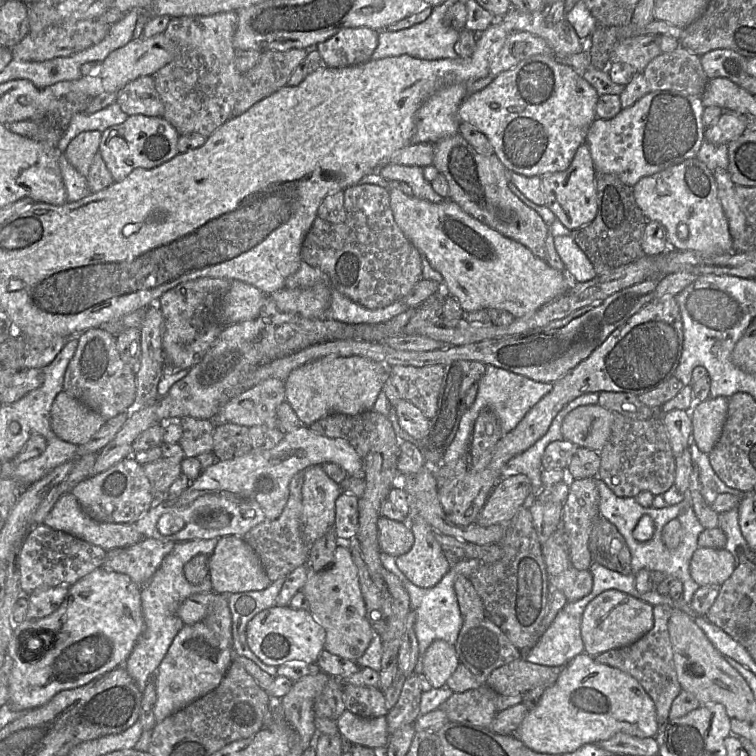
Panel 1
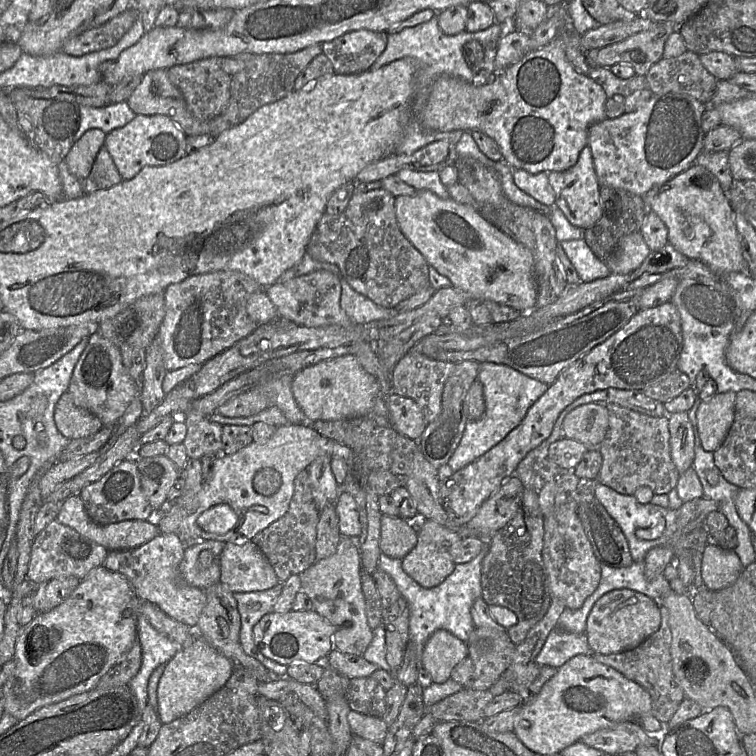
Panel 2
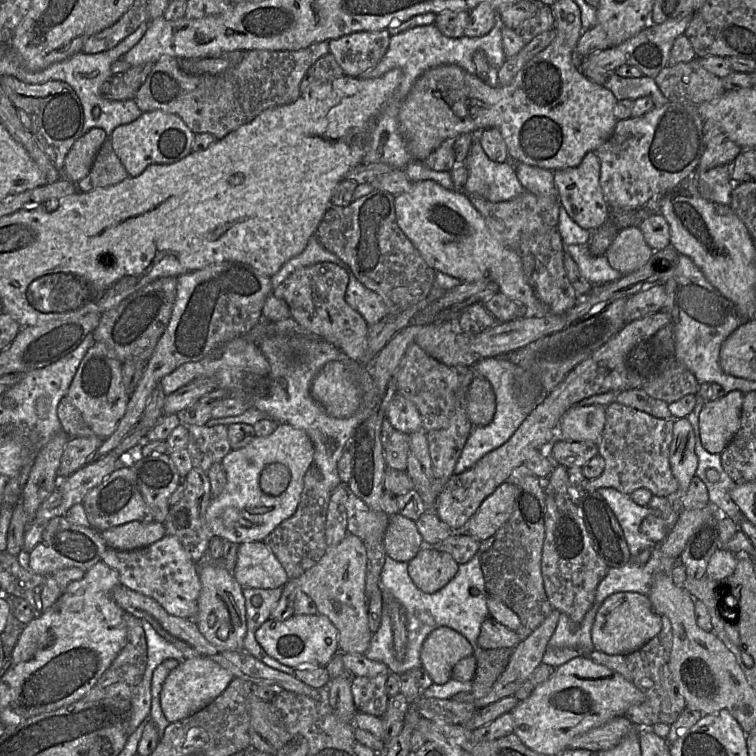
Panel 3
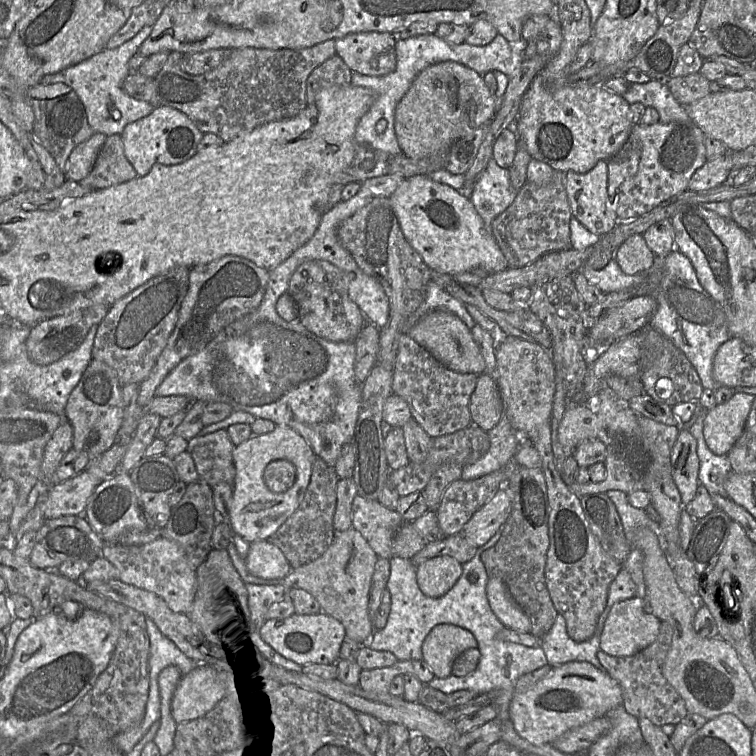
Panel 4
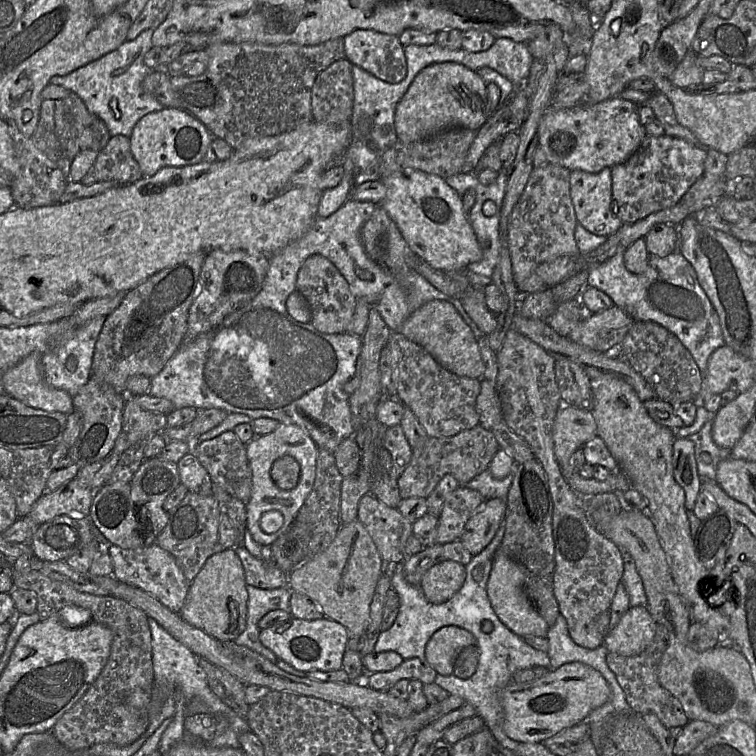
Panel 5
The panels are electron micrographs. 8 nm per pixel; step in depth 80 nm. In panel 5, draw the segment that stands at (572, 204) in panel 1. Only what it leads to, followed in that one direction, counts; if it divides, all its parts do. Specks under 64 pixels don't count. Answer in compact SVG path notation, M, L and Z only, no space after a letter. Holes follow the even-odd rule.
M611 168L590 173L570 171L570 196L579 222L586 230L610 236L624 224L611 210Z

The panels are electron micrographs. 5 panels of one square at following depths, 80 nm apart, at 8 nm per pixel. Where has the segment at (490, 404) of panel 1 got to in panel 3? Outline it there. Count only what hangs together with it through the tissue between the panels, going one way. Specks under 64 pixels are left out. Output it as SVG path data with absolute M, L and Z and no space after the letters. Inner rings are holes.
M507 357L482 358L473 366L476 375L487 379L491 383L496 397L496 411L491 423L483 427L472 427L455 465L455 474L460 474L471 468L484 455L507 442L527 417L528 412L520 405L515 392L515 380L513 376L515 368L517 366L511 363Z

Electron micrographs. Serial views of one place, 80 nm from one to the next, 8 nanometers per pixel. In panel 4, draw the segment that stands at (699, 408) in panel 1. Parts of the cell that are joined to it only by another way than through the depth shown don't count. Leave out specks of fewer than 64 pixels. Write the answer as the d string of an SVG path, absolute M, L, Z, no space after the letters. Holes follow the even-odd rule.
M736 392L729 401L707 410L703 434L716 455L727 455L743 433L755 395Z

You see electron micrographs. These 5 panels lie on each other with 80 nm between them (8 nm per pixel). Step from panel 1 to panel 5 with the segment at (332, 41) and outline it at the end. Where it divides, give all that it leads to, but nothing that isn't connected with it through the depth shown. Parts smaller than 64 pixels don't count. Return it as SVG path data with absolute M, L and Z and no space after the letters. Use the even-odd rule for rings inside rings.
M356 29L343 38L345 58L375 77L391 84L407 74L403 45L396 35Z

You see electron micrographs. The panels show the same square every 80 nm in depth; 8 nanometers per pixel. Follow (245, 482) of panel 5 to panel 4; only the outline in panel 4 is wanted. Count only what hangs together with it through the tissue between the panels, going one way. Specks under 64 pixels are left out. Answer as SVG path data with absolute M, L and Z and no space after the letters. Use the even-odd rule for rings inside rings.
M220 429L191 438L187 452L192 456L200 478L212 487L220 482L233 484L236 473L232 457L234 447L228 431Z

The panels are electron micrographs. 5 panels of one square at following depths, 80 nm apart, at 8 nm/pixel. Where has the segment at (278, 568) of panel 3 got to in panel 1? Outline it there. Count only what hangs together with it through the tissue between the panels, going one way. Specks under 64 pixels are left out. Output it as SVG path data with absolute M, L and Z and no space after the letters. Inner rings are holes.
M236 536L220 537L213 553L209 556L209 573L212 592L229 595L246 591L260 591L271 584L260 559L252 547Z

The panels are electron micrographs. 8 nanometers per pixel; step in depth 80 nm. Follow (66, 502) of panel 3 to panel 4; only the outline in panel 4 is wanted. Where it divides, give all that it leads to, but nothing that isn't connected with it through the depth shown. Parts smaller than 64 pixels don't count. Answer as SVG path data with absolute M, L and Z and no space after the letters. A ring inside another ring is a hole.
M83 470L52 486L45 497L45 519L83 515L90 496L102 481Z

